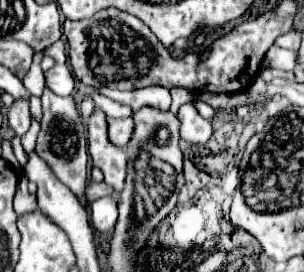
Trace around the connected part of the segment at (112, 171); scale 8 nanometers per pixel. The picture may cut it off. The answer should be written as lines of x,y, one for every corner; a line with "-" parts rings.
96,110
88,120
88,152
94,166
104,172
104,182
116,190
116,196
124,188
126,178
126,154
124,150
112,146
106,136
106,114

